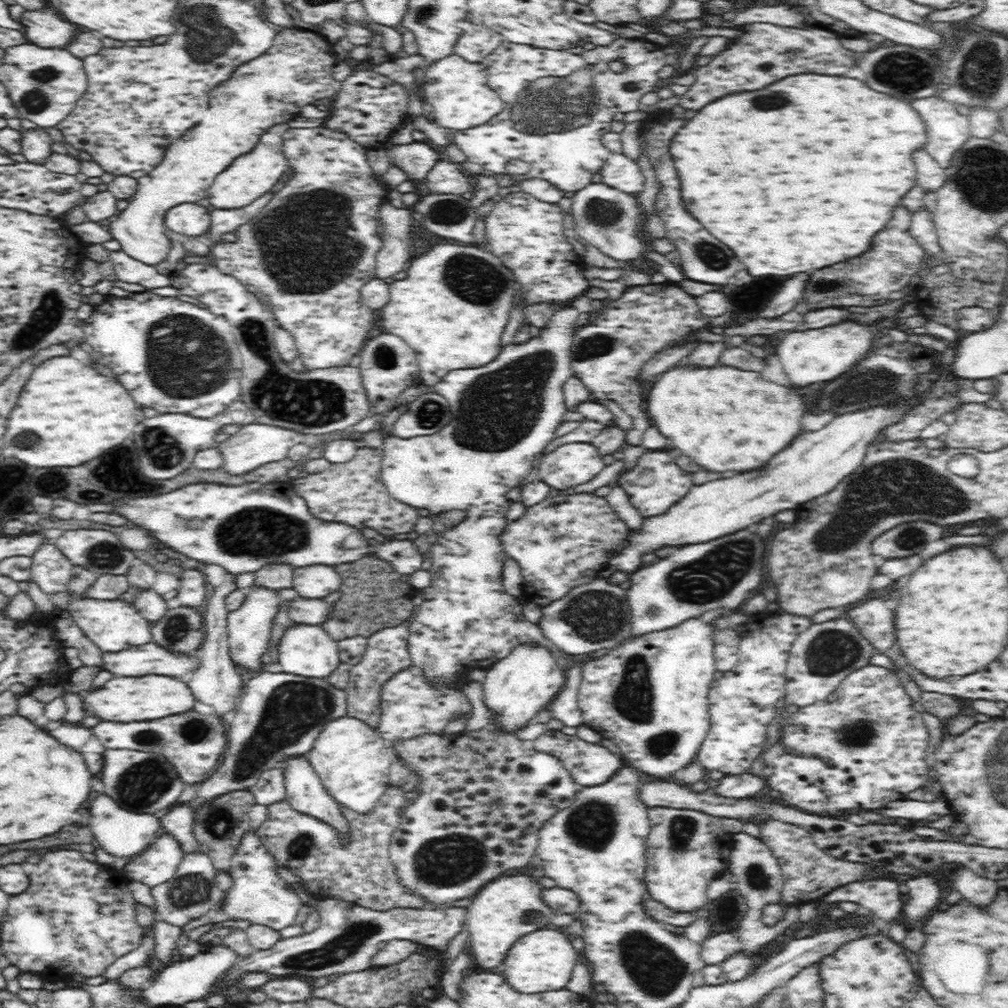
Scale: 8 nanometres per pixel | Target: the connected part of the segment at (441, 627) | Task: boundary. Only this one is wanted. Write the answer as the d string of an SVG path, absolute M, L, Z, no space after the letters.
M498 504L476 506L468 512L468 518L439 534L432 546L432 566L430 590L434 598L416 602L416 610L410 620L408 652L414 667L423 672L425 683L432 688L456 688L467 680L468 672L474 668L488 669L505 657L511 648L526 641L542 641L547 638L542 634L538 623L524 619L522 605L514 596L506 594L502 586L502 568L507 554L502 552L499 536L502 528L509 522L504 518L506 508Z

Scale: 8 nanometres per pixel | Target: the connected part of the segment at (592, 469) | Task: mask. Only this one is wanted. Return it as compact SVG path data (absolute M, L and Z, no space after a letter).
M591 443L558 445L541 458L537 480L552 492L570 490L594 479L603 470L606 464L602 457Z

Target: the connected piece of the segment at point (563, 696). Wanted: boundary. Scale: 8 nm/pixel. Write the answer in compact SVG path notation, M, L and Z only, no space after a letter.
M574 666L572 670L568 670L566 674L565 685L558 693L556 698L554 697L550 701L550 712L556 720L560 720L564 726L580 726L582 724L582 718L580 718L580 712L578 712L578 703L576 702L576 692L578 692L578 686L580 686L580 666Z

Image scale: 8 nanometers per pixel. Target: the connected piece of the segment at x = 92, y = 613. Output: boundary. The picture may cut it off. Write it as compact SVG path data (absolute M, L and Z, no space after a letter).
M80 600L70 601L67 612L84 634L104 653L117 653L128 650L132 646L152 643L150 624L142 617L141 612L133 604L122 600Z

